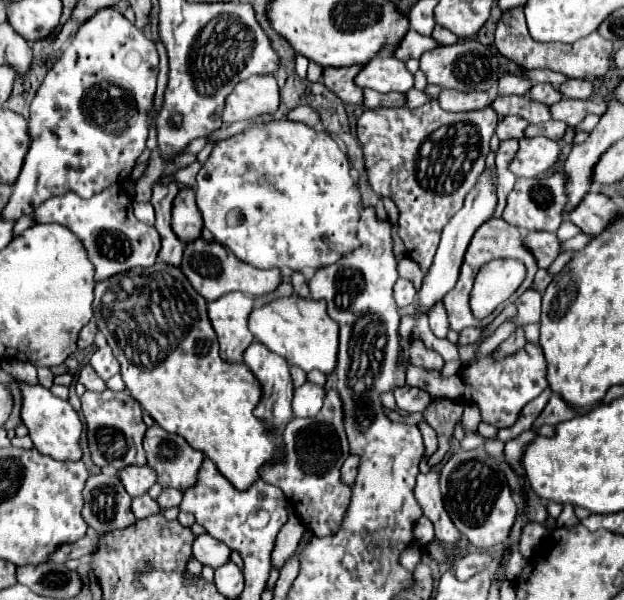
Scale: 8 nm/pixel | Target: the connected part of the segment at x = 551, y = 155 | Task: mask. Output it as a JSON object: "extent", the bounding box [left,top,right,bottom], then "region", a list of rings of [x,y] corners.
{"extent":[511,137,561,177],"region":[[[523,137],[519,141],[519,155],[511,161],[511,171],[517,177],[535,177],[557,165],[561,145],[547,137]]]}

